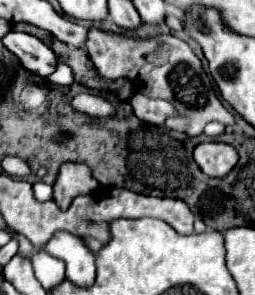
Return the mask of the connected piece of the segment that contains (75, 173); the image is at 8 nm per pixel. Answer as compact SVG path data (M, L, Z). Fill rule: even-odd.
M66 162L59 167L57 179L53 183L53 199L61 209L67 209L77 195L87 195L97 189L97 181L89 167L83 164Z

